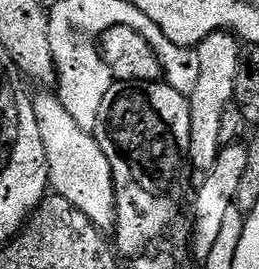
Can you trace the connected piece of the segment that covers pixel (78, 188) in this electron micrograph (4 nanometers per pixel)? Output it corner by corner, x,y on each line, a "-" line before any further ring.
42,92
46,94
33,95
34,111
36,120
40,124
40,140
44,140
44,152
48,160
48,172
50,173
49,189
55,194
64,196
68,204
76,204
88,220
97,230
110,232
114,230
114,221
116,220
116,196
114,195
114,177
112,176
112,164
108,164
108,156
104,156
104,148
100,148
98,139
94,137
91,131
80,128
76,120
68,113
68,108
58,99
57,93

